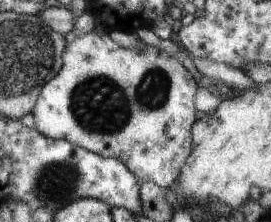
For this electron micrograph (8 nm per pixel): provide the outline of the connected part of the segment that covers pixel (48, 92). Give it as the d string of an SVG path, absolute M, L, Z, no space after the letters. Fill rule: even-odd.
M90 32L80 36L71 44L67 44L63 58L64 62L61 72L56 74L56 77L52 78L45 86L42 86L42 89L39 91L37 102L31 113L34 115L34 121L36 121L34 129L44 137L49 137L53 140L69 141L72 145L84 148L99 156L120 160L140 183L151 181L157 183L162 189L169 190L170 186L177 180L179 171L182 169L183 164L186 163L186 158L188 158L191 152L191 129L194 122L197 122L194 96L196 96L199 89L198 81L191 76L190 72L188 72L178 58L172 58L172 56L160 50L160 48L142 41L141 49L136 47L129 49L128 47L119 46L108 34L98 35L97 33Z

